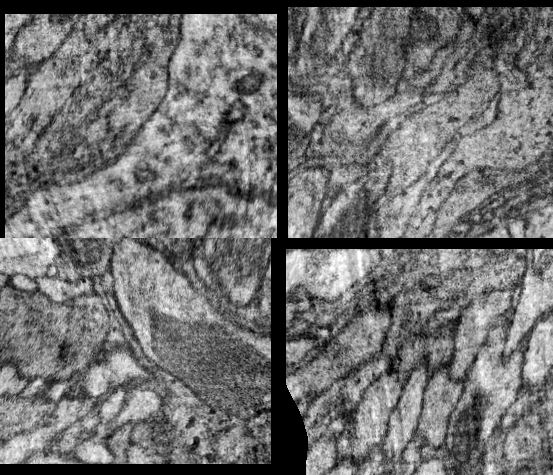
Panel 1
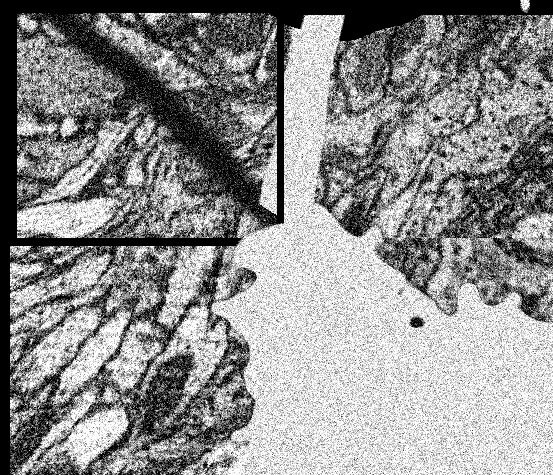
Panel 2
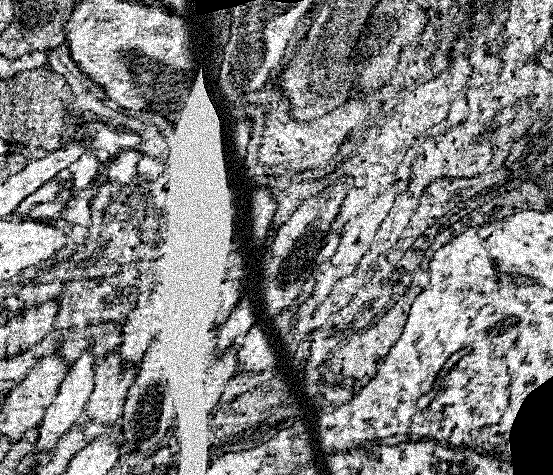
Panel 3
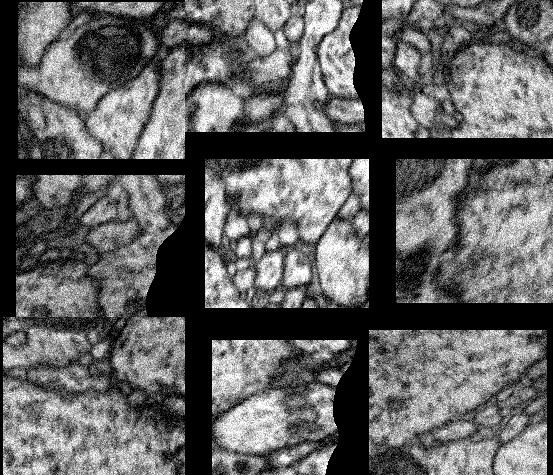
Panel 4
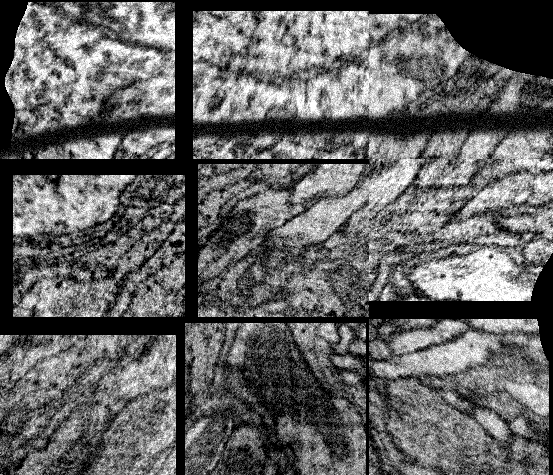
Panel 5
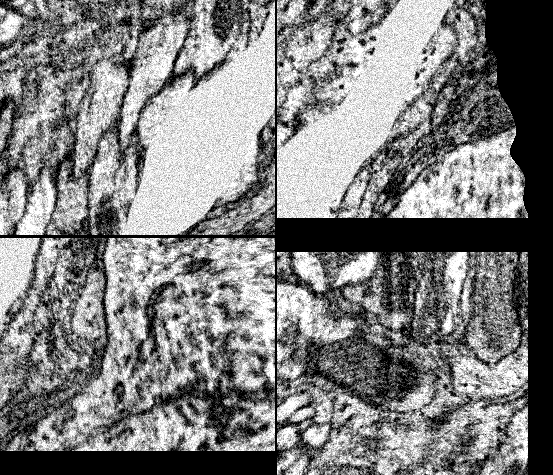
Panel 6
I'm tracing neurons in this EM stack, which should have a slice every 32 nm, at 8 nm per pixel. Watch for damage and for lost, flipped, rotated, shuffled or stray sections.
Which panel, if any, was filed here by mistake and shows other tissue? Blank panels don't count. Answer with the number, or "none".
4

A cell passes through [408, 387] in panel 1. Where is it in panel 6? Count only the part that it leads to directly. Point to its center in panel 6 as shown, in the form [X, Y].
[42, 197]

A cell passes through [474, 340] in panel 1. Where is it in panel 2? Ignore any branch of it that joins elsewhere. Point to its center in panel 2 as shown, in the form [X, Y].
[190, 268]

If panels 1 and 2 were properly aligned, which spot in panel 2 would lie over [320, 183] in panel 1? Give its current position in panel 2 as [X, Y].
[323, 183]

